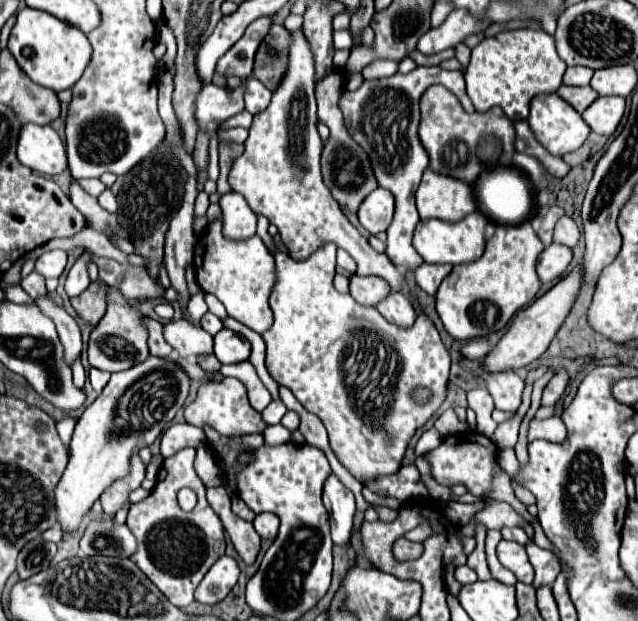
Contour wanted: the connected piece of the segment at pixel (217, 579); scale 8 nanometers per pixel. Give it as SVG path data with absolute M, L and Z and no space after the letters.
M223 555L199 583L199 587L195 591L195 599L199 603L207 603L207 605L223 601L227 597L227 593L233 589L233 585L237 583L239 575L241 575L239 563L233 557Z

